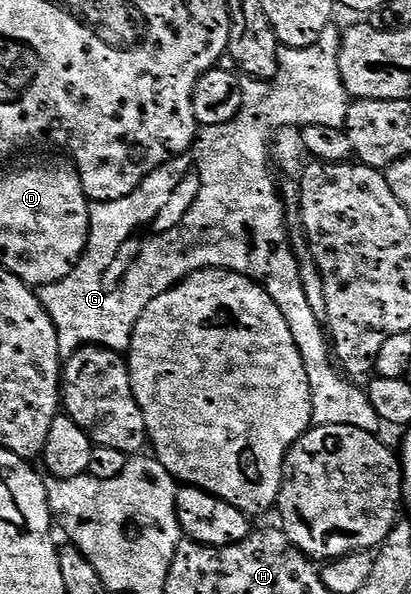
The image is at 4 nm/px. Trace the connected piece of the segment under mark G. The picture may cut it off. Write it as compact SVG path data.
M332 22L327 28L323 28L321 33L321 40L313 46L308 46L306 49L291 49L287 46L280 45L277 52L278 58L278 72L274 80L259 80L252 78L249 75L242 75L235 84L235 88L239 98L243 98L244 110L241 116L232 120L226 121L224 124L215 124L202 131L200 137L194 141L194 146L186 154L166 162L158 170L153 170L148 177L144 178L139 188L129 194L127 197L121 198L119 201L104 202L94 205L90 209L90 225L88 244L82 253L80 261L77 262L76 268L65 277L62 281L52 282L50 285L45 285L38 289L38 298L44 306L44 310L48 312L53 326L57 330L58 343L68 348L79 348L83 345L99 345L105 349L116 350L118 352L128 351L130 340L133 338L133 330L135 324L138 322L139 316L142 315L147 304L152 299L158 297L163 291L167 291L173 285L177 285L186 275L193 274L197 270L214 269L214 270L230 270L233 274L243 274L246 278L252 278L254 282L262 283L268 293L275 300L275 304L283 312L283 316L287 320L287 324L291 328L293 338L297 342L297 350L301 353L301 364L303 367L304 377L309 377L309 386L313 389L311 401L313 403L313 422L330 426L331 424L343 424L351 428L359 428L368 434L377 434L382 429L383 423L380 416L377 415L377 410L371 404L368 393L364 389L361 390L353 382L348 382L347 379L341 378L341 374L336 370L334 359L331 357L331 346L327 341L327 331L323 325L322 319L313 311L313 306L309 303L309 298L305 295L304 288L299 284L299 268L297 262L288 246L287 234L285 232L285 208L277 194L275 182L269 170L269 162L267 160L267 152L269 156L269 146L267 150L267 136L274 131L276 126L284 123L283 116L299 116L303 122L312 121L314 118L329 118L325 116L337 116L343 118L348 110L349 97L345 86L342 84L341 73L337 62L338 52L341 51L341 35L343 33L342 27L338 23Z

